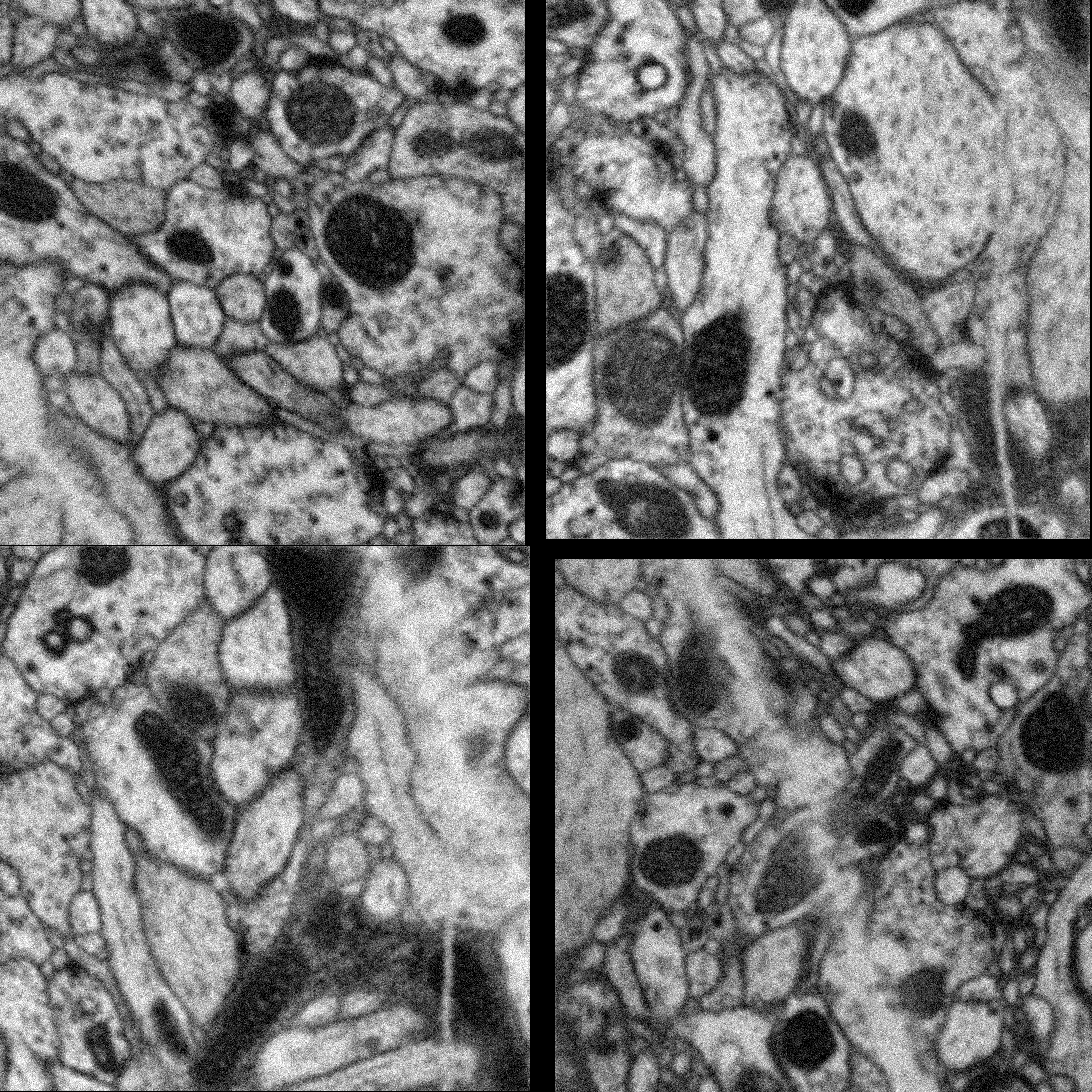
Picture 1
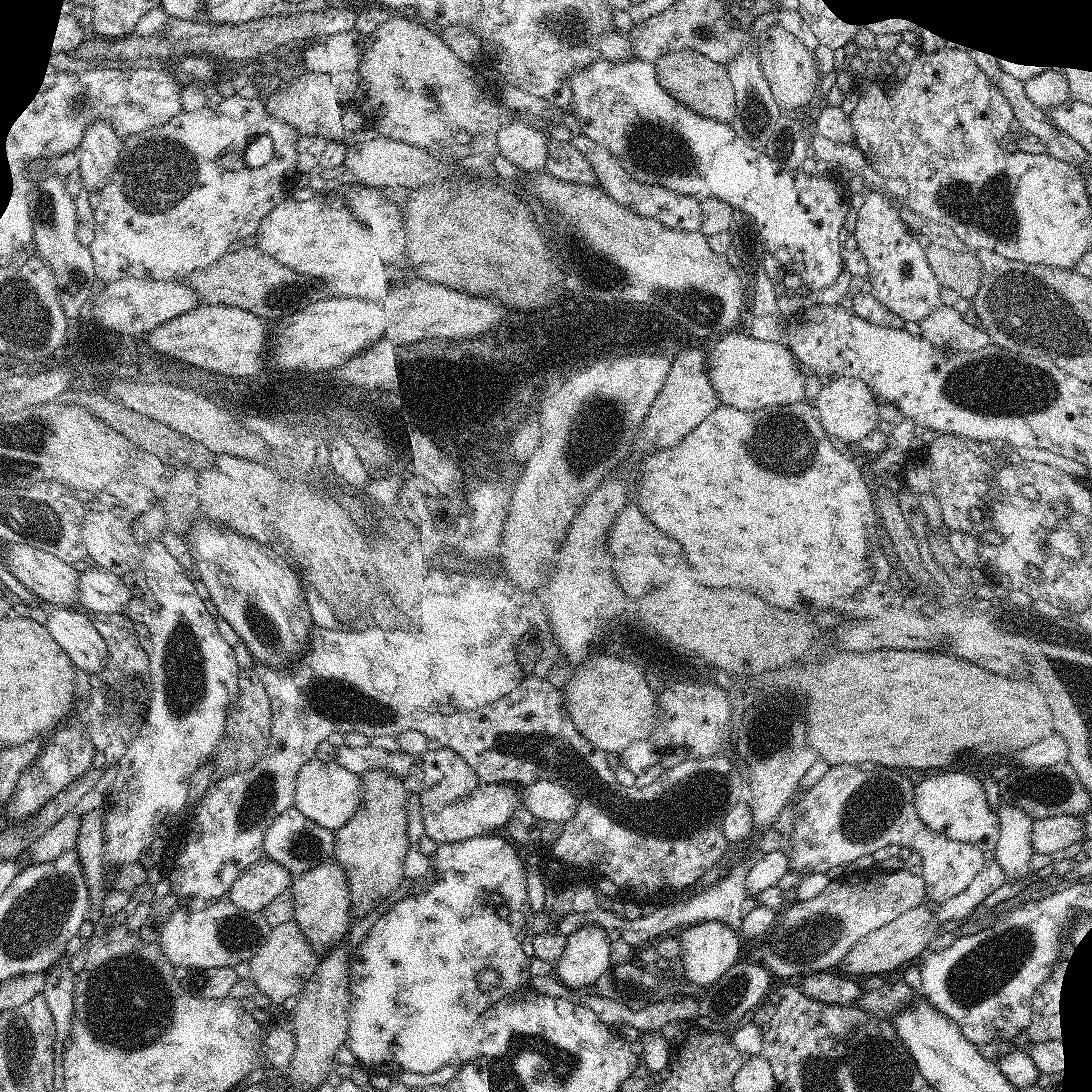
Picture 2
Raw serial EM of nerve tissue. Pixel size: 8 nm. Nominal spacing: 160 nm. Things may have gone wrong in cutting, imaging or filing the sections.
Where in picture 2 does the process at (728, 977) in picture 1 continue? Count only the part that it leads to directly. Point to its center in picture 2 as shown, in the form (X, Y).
(988, 880)

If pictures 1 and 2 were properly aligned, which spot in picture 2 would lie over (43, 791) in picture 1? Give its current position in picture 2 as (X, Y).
(399, 98)

